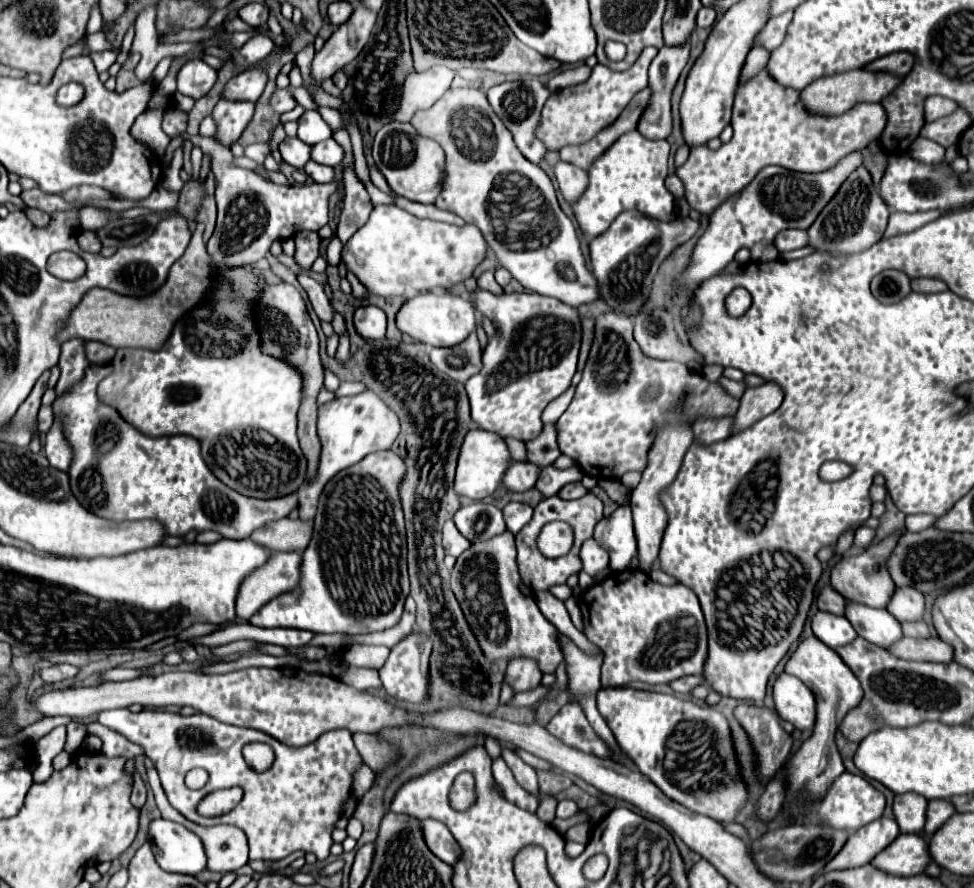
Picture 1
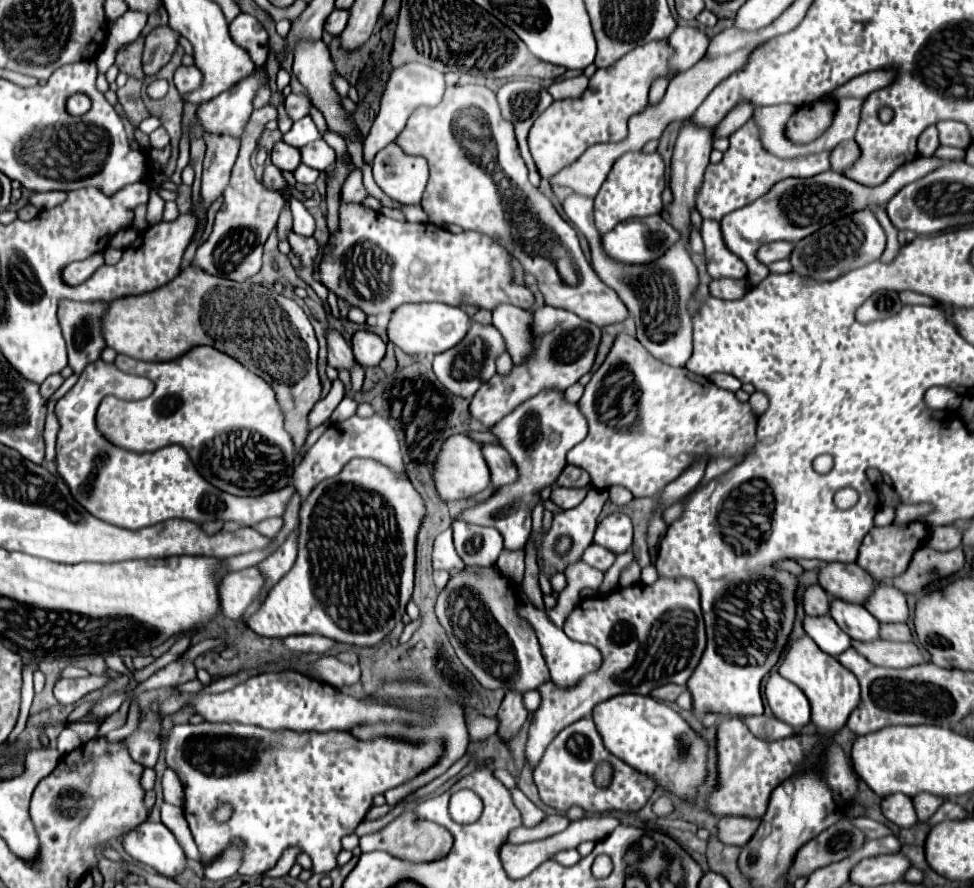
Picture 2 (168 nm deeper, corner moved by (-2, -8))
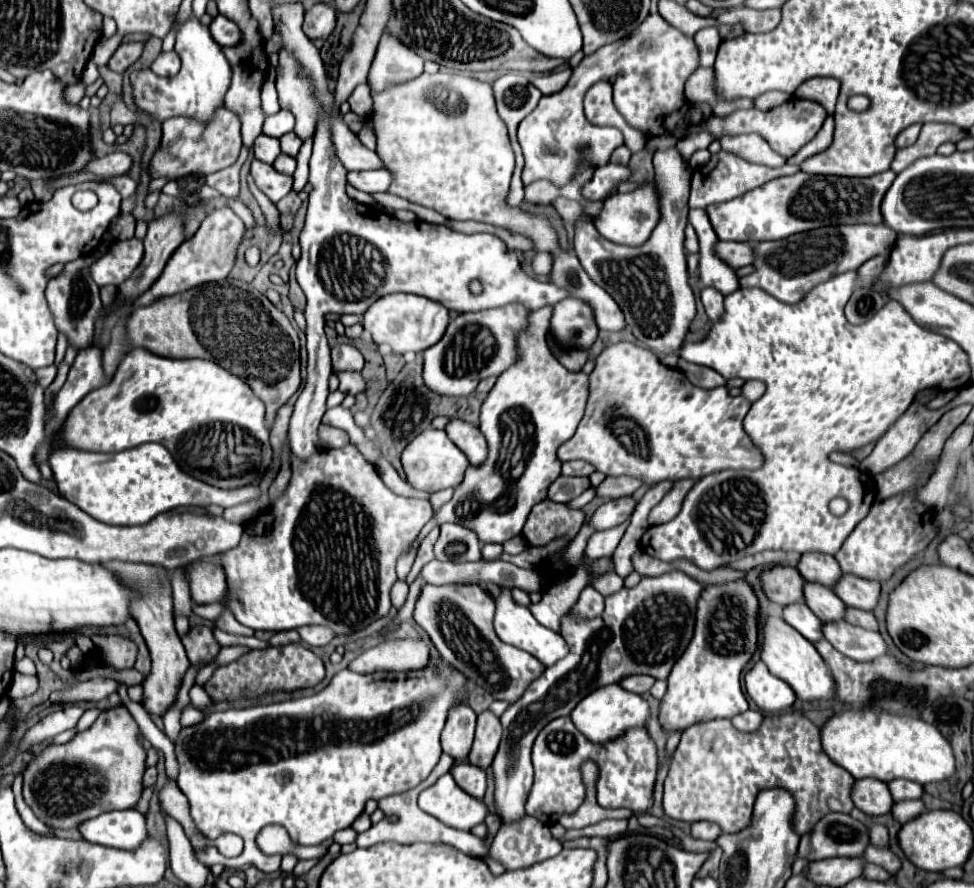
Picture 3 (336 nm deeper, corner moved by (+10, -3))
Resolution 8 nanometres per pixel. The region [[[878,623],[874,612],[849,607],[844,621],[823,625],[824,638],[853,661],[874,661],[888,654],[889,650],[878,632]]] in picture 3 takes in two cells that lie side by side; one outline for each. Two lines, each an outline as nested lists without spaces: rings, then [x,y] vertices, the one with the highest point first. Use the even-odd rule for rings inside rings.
[[[849,607],[846,609],[845,621],[854,626],[869,629],[869,631],[878,632],[879,630],[879,620],[874,617],[874,612],[861,611],[861,609]]]
[[[847,621],[825,623],[825,640],[849,659],[868,662],[888,654],[889,647],[879,632],[869,631]]]

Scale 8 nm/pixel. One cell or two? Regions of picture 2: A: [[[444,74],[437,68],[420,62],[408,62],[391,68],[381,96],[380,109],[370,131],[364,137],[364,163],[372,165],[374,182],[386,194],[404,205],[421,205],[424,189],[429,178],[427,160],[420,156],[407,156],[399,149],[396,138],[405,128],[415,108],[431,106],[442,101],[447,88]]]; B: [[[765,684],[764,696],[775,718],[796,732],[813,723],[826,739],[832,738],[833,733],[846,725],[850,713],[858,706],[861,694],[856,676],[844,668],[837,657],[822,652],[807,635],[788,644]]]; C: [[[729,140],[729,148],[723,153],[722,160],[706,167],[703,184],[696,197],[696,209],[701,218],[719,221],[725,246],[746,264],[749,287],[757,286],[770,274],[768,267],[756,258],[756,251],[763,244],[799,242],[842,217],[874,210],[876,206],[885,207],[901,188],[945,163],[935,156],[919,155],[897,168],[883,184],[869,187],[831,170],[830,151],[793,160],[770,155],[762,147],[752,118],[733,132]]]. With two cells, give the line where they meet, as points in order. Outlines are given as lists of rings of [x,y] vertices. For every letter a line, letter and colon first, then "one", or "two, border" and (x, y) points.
A: two, border (395, 141), (393, 140), (388, 143), (373, 158), (372, 164)
B: two, border (776, 668), (808, 700), (811, 722)
C: two, border (830, 170), (809, 177), (785, 177), (766, 193), (749, 204), (730, 211), (719, 221)

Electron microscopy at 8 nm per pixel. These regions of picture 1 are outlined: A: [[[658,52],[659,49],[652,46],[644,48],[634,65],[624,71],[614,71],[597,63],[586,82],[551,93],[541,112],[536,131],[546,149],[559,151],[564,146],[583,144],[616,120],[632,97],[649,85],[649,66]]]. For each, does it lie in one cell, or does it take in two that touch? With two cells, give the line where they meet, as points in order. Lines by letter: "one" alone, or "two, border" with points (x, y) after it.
A: one

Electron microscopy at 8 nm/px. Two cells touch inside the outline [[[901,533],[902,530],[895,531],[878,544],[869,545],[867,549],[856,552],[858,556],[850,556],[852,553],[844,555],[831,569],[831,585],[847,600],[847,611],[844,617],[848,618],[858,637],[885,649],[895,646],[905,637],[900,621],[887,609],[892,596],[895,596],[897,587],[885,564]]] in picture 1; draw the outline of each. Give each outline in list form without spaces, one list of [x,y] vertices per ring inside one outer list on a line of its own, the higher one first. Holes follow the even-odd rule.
[[[902,530],[895,531],[886,539],[883,539],[876,545],[869,545],[867,549],[860,550],[858,556],[850,556],[848,553],[834,565],[831,569],[830,582],[837,592],[844,596],[847,601],[865,605],[865,607],[887,609],[888,603],[891,603],[892,596],[895,596],[897,587],[887,570],[885,561],[892,553],[893,547],[897,544],[897,539]]]
[[[847,601],[844,617],[848,618],[858,637],[880,648],[893,647],[905,637],[900,621],[888,609],[875,609]]]

